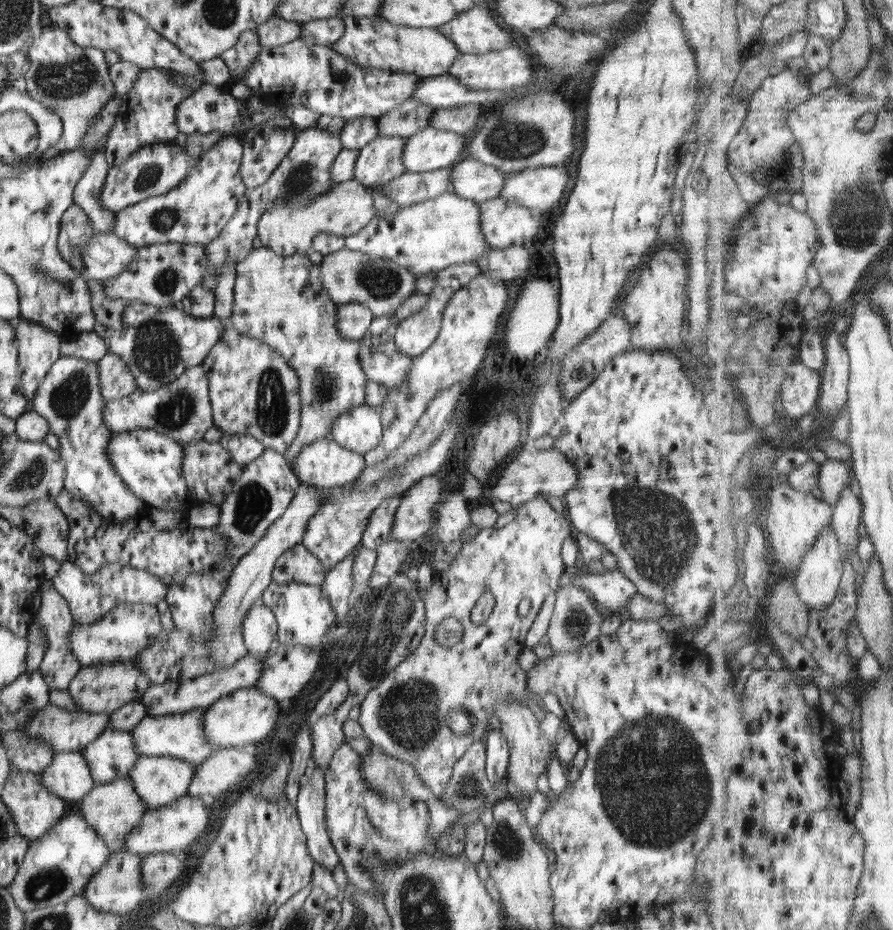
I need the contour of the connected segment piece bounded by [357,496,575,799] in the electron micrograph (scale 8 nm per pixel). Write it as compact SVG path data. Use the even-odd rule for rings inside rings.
M538 496L530 502L514 506L513 515L515 516L512 516L510 523L506 524L502 528L480 529L479 533L475 534L473 539L470 539L467 543L463 543L457 557L451 561L449 569L441 570L439 573L434 573L431 584L427 588L420 589L418 587L417 593L421 600L423 600L425 608L424 636L418 643L416 650L413 650L412 654L408 655L404 660L402 660L402 662L400 662L400 664L398 664L398 666L395 666L388 674L386 674L378 686L371 688L365 696L365 700L361 702L360 718L357 722L362 728L365 737L370 739L370 742L374 745L374 747L380 747L380 749L382 749L388 757L393 757L394 759L403 761L408 765L412 765L413 769L416 771L416 775L424 781L424 785L426 785L426 787L432 791L432 795L438 799L442 797L442 793L444 793L444 789L446 789L446 785L448 785L448 782L452 777L454 764L462 758L472 743L484 740L485 735L492 729L490 722L488 721L490 720L490 716L494 713L495 704L497 704L499 700L509 700L509 698L511 698L511 700L517 700L517 702L524 702L538 706L537 696L533 695L528 687L529 676L520 667L518 658L525 647L526 634L528 634L528 630L530 630L530 626L532 626L532 622L534 622L534 618L536 618L538 611L542 608L542 604L544 604L546 596L548 596L548 594L552 594L554 590L558 591L560 577L567 569L567 566L564 565L562 557L560 556L562 544L564 544L564 541L567 538L573 537L573 534L575 533L569 519L566 517L566 514L565 517L564 515L557 514L546 499L546 496ZM486 590L488 590L490 594L494 595L494 607L492 613L489 618L485 620L485 622L482 622L482 624L472 623L470 620L470 612L472 612L472 607L476 606L476 602L480 600L480 596L482 596ZM522 600L530 600L531 602L530 610L524 617L520 617L520 615L518 615L518 604L520 604ZM452 616L457 617L463 625L464 632L462 639L460 642L450 647L440 646L436 643L436 641L434 641L434 628L436 628L436 625L440 624L444 618ZM460 710L468 713L472 723L472 728L470 728L469 733L466 734L456 734L456 732L454 732L454 730L452 730L452 728L450 728L450 726L446 723L446 715L448 715L448 713Z

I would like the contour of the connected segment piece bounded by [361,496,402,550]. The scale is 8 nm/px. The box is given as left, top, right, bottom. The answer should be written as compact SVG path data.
M395 496L384 500L378 509L374 510L361 540L364 547L377 550L380 545L391 539L392 529L395 526L394 515L398 511L401 499L401 496Z

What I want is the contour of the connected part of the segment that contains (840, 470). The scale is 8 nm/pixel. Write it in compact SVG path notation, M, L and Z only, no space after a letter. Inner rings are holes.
M828 459L823 464L820 488L824 492L824 500L833 505L838 504L849 489L856 472L849 461Z

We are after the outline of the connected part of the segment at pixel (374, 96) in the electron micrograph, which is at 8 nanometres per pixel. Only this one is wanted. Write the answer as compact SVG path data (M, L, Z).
M302 38L294 40L294 42L288 42L288 44L282 44L273 47L261 47L261 51L257 54L257 57L251 62L247 73L241 78L240 82L249 86L251 90L257 93L276 93L280 98L284 98L284 104L291 106L302 106L308 107L310 110L315 110L318 114L321 115L330 115L330 116L341 116L345 118L346 121L357 119L360 117L380 117L383 114L386 114L389 110L396 108L402 102L408 100L415 92L416 87L419 85L419 82L422 82L423 77L419 77L415 74L410 73L392 73L382 69L372 68L372 67L361 67L357 66L356 63L350 62L344 55L341 55L339 52L336 52L331 47L322 46L322 45L312 45L306 44Z

